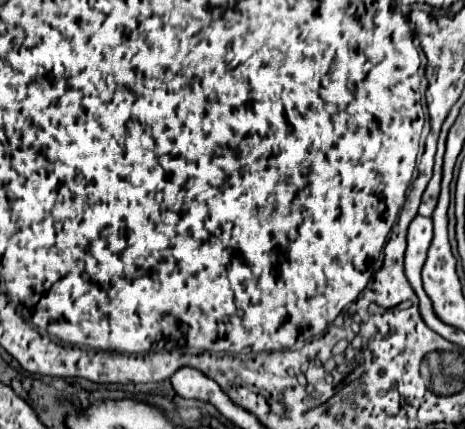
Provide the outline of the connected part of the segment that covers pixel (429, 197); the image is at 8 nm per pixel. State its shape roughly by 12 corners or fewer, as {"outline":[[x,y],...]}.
{"outline":[[433,176],[425,188],[421,206],[421,216],[431,216],[437,196],[441,176]]}

